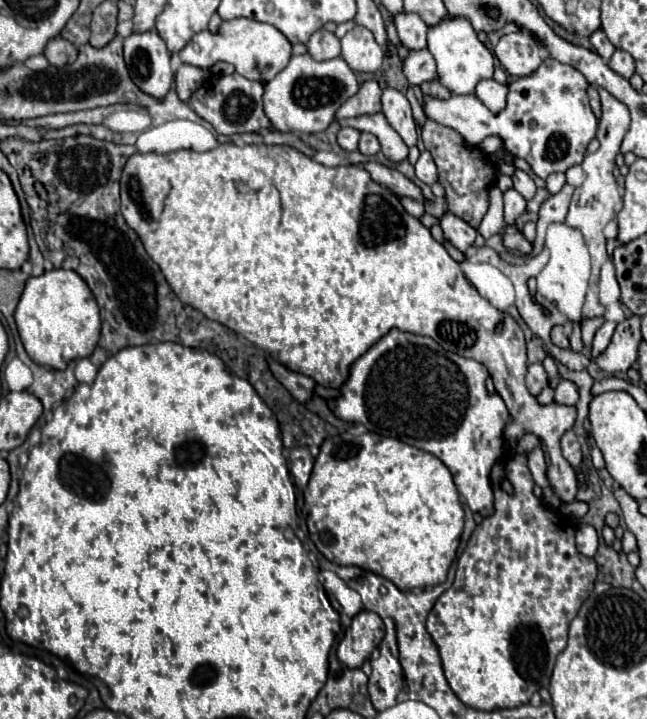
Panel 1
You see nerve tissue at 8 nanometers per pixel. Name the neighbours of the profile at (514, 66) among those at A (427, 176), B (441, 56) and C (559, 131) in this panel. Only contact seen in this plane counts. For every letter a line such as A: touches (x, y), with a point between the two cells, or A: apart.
A: apart
B: touches (492, 54)
C: touches (532, 72)

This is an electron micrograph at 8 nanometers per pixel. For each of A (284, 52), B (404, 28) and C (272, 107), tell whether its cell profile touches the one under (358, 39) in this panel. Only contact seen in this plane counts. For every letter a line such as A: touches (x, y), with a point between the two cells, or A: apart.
A: apart
B: apart
C: touches (348, 65)

